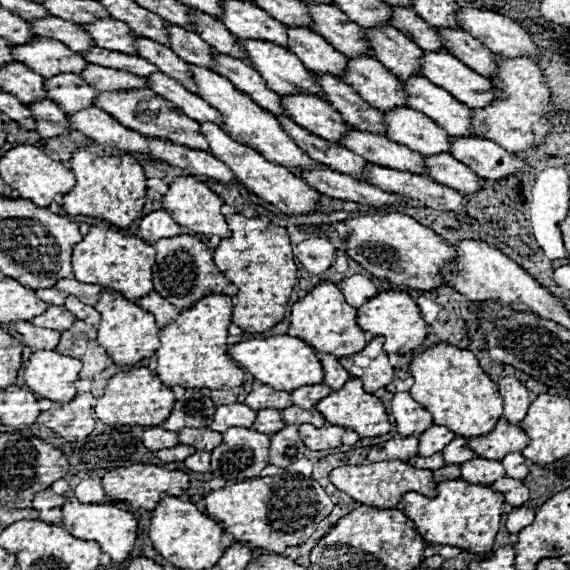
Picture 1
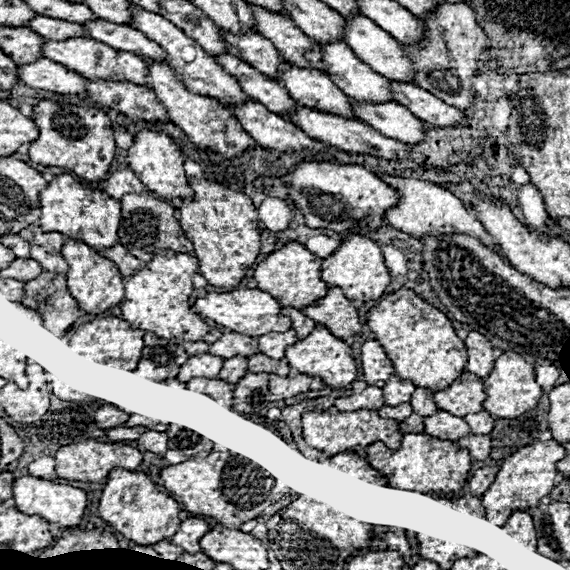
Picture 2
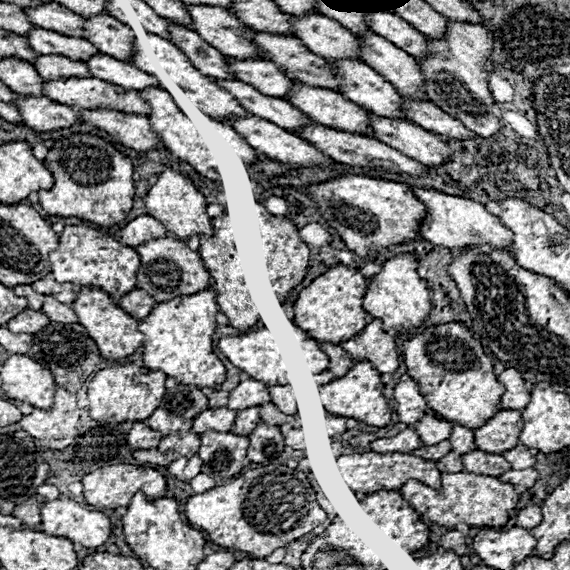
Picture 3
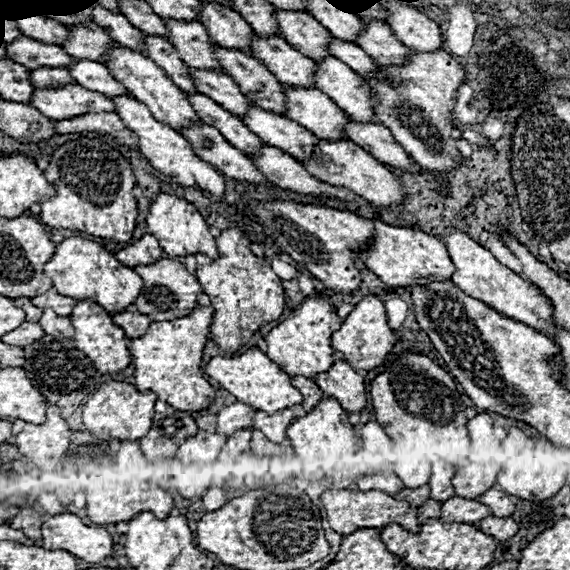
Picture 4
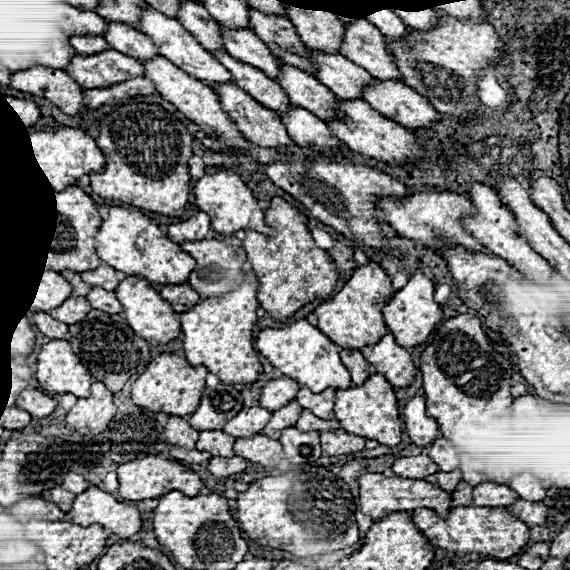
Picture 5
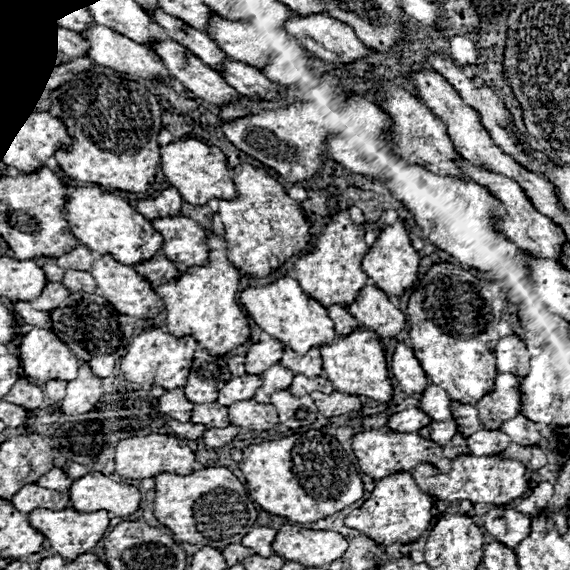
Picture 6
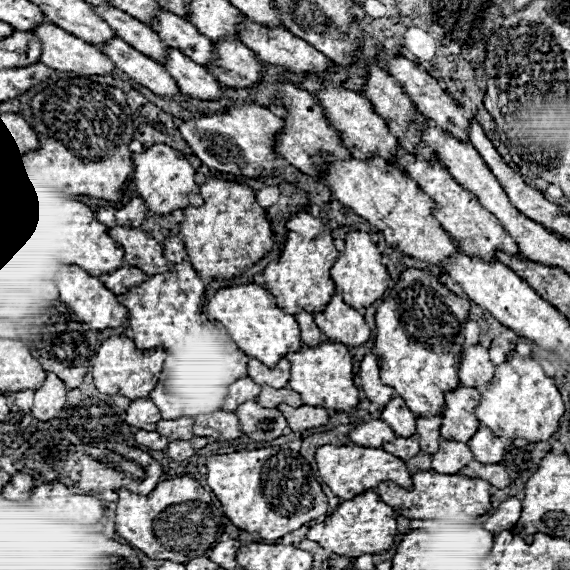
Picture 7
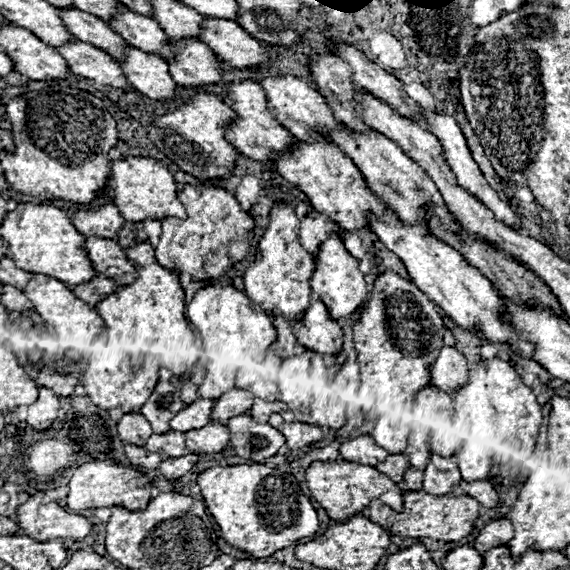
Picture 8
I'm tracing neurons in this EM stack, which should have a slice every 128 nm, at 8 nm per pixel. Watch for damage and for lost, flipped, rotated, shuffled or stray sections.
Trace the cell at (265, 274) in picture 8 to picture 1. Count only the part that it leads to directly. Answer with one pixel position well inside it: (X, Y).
(324, 319)

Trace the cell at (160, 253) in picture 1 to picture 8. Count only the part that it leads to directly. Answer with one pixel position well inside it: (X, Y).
(109, 258)

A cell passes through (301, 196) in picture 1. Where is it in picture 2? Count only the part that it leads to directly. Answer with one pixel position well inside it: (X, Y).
(206, 124)

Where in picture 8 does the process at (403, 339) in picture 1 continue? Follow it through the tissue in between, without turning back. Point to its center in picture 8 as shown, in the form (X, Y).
(337, 281)

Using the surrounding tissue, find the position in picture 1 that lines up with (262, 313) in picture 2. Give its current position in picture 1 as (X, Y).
(292, 359)

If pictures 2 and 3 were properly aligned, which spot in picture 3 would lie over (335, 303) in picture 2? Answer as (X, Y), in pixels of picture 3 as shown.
(379, 341)

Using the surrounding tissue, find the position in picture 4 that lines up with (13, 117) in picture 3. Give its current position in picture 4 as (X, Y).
(21, 133)

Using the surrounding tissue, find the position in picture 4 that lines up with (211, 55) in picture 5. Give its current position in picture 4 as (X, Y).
(151, 75)

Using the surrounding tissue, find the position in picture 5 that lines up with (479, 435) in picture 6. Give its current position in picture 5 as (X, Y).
(479, 484)

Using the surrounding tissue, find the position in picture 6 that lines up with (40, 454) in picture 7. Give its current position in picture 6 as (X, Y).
(71, 441)

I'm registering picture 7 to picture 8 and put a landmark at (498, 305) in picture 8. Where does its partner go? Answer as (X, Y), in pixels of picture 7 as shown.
(516, 285)

